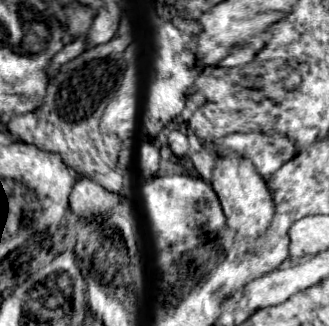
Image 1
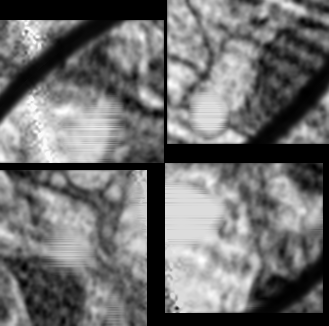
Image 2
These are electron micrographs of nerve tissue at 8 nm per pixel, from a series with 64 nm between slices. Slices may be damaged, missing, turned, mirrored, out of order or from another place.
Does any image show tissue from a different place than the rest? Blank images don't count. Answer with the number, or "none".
none

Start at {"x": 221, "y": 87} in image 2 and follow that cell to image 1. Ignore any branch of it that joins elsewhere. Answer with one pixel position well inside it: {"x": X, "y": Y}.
{"x": 250, "y": 208}

